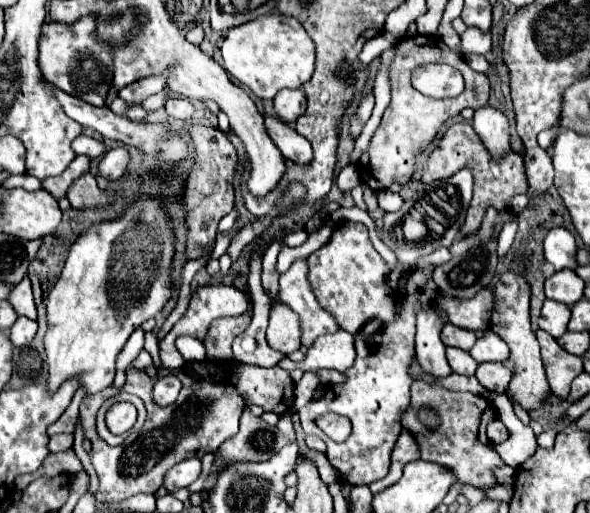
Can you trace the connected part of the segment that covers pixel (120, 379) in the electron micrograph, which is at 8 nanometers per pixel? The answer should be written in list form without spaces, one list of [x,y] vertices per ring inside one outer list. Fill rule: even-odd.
[[[142,328],[136,329],[136,331],[130,335],[126,345],[117,357],[116,376],[113,382],[113,387],[117,390],[120,390],[126,381],[126,367],[132,364],[144,348],[144,333],[145,331]]]

